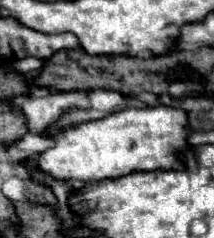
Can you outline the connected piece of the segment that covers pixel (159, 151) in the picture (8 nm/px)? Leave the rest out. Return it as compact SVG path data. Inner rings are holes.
M156 106L156 108L124 108L120 112L108 114L102 120L94 122L82 122L76 126L66 126L52 134L54 146L40 152L34 160L26 160L28 166L34 162L34 166L56 178L56 180L104 180L104 178L120 178L130 172L142 172L142 170L170 170L174 166L174 150L186 150L186 112L180 108L168 108L168 106Z

